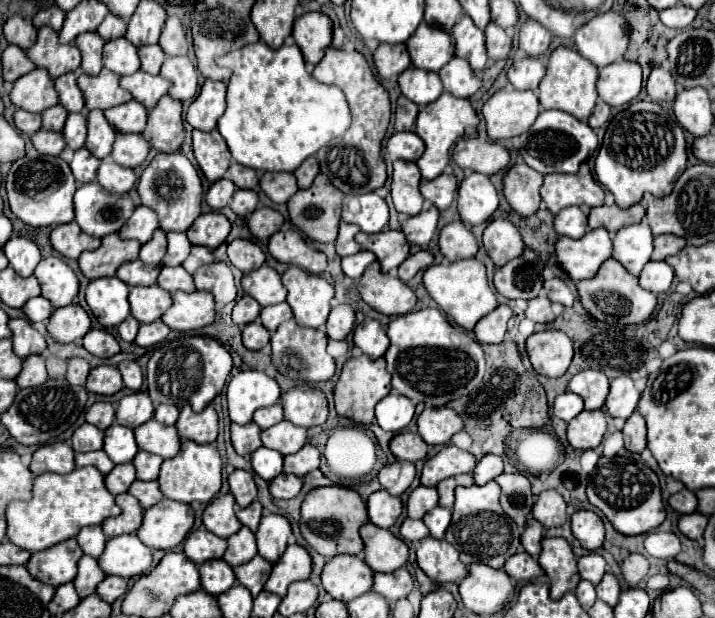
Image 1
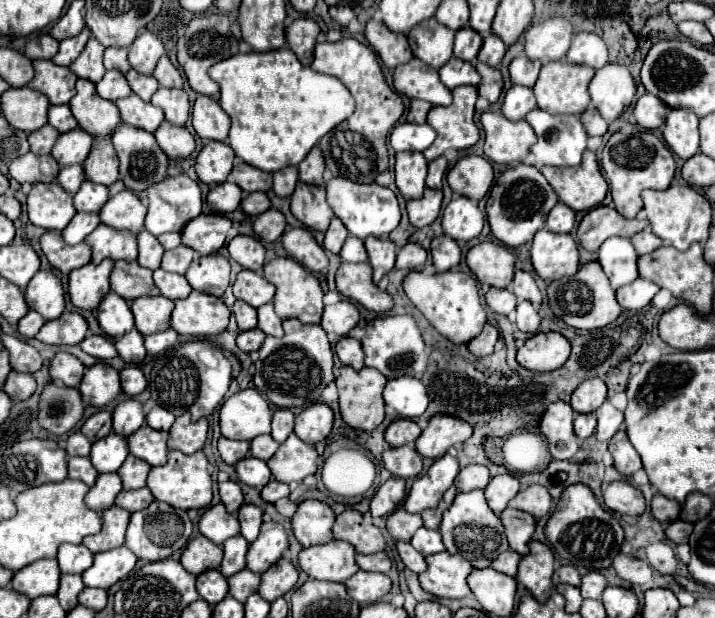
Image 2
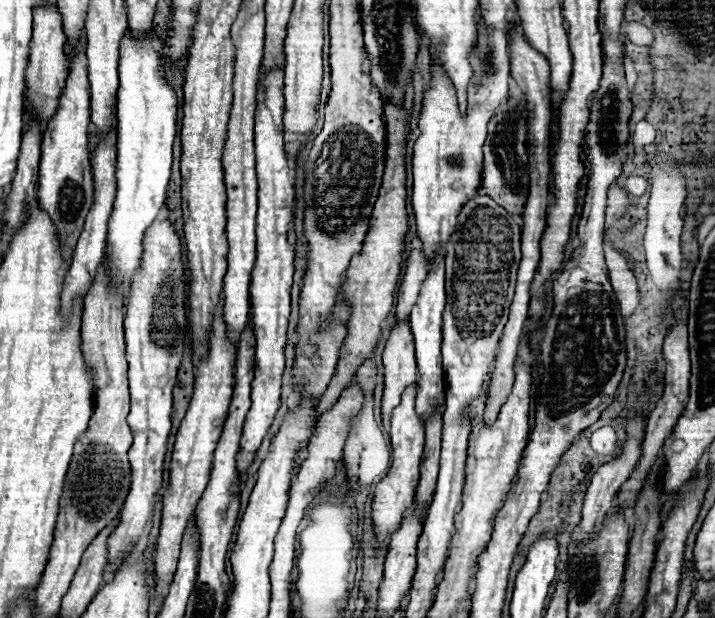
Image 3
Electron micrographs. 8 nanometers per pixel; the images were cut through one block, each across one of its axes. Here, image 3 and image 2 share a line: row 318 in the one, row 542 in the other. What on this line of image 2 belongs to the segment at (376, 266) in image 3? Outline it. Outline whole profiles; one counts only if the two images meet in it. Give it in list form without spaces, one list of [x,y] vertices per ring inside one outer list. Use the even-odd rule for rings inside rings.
[[[352,508],[336,516],[332,532],[334,532],[334,538],[350,542],[358,554],[382,552],[386,546],[382,532],[374,524],[364,522],[362,514]]]

